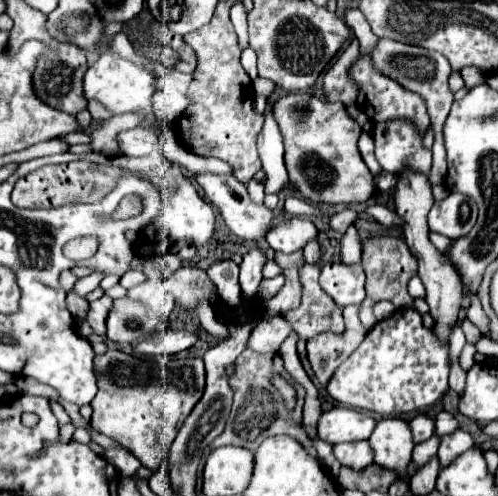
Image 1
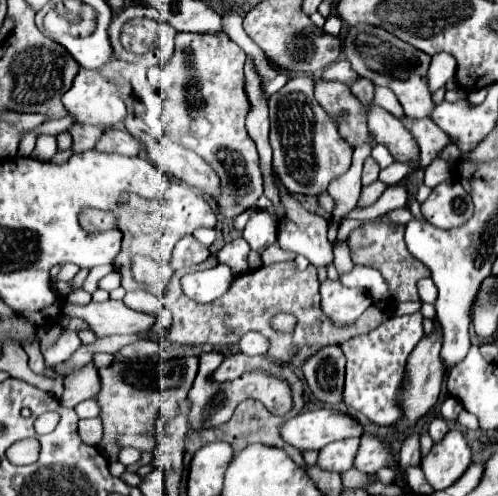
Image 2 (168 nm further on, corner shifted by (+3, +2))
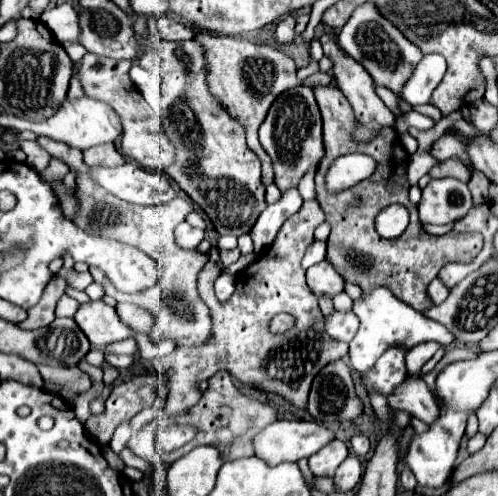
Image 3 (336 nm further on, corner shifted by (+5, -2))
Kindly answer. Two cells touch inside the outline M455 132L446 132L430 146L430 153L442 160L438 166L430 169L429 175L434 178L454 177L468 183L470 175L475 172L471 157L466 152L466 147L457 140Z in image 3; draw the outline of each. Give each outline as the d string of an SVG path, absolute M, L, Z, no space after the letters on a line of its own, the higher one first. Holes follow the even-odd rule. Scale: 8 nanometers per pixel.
M455 132L444 133L430 146L430 153L434 158L442 161L457 157L457 159L462 161L462 164L467 167L470 175L472 175L476 168L473 165L471 157L466 152L465 145L457 139Z
M457 157L448 158L445 161L441 161L438 166L430 169L428 173L434 178L454 177L458 180L468 183L470 180L470 173L467 167L462 164L462 161Z

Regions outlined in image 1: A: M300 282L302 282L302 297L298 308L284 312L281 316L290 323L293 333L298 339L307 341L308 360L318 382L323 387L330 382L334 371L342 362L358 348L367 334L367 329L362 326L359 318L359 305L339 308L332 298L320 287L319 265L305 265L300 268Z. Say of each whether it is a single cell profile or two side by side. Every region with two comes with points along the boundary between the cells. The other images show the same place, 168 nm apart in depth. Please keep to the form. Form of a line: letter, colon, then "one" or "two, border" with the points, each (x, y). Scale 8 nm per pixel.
A: two, border (343, 308), (342, 317), (345, 327), (341, 333), (323, 331), (306, 340)

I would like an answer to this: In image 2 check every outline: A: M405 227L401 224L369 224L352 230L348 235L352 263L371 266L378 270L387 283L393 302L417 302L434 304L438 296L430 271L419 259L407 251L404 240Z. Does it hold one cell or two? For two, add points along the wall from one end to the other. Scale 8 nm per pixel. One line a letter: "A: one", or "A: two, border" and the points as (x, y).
A: two, border (429, 277), (422, 277), (415, 284), (420, 300)

